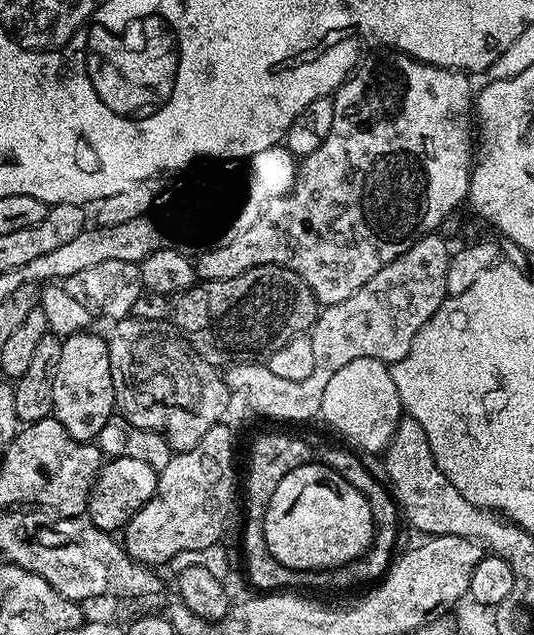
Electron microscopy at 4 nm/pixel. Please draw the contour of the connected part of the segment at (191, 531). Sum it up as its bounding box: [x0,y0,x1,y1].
[122,423,236,566]

